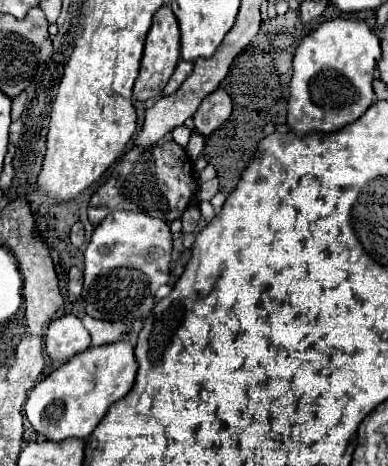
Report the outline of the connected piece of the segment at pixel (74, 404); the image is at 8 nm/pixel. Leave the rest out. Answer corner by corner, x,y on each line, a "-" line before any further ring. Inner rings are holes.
129,342
93,346
65,362
31,390
25,402
25,416
31,426
49,440
59,442
65,438
87,438
101,422
107,408
131,390
135,376
137,358
135,348

